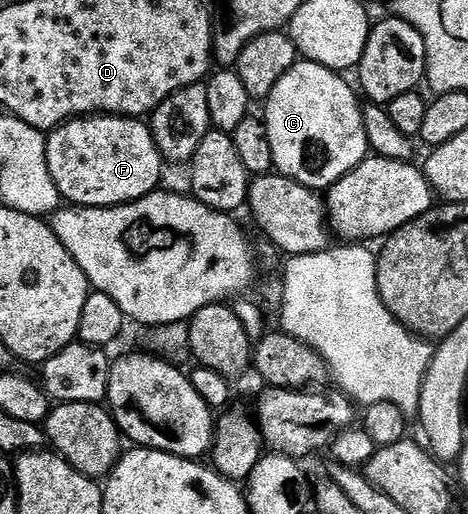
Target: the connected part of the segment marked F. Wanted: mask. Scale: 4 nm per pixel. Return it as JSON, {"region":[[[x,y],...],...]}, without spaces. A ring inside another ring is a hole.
{"region":[[[82,116],[72,119],[63,126],[58,126],[56,130],[48,135],[45,147],[47,148],[47,164],[51,176],[55,180],[55,184],[59,188],[62,199],[66,203],[74,206],[122,206],[124,202],[134,202],[143,196],[152,194],[154,190],[162,185],[161,182],[161,166],[163,167],[163,159],[157,150],[157,145],[153,139],[153,131],[148,125],[145,126],[144,121],[138,120],[133,116]]]}

